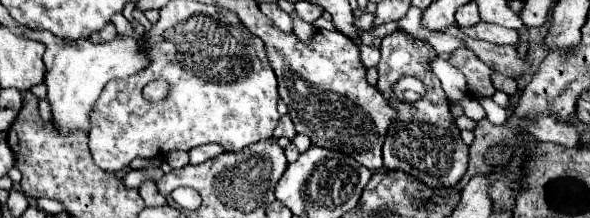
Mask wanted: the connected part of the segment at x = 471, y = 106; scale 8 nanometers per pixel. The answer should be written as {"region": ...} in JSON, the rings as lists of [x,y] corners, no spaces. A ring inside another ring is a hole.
{"region":[[[466,96],[466,98],[462,98],[462,100],[460,100],[460,104],[462,104],[462,108],[464,108],[464,114],[466,114],[468,118],[472,118],[474,122],[480,122],[480,120],[484,120],[484,118],[486,118],[484,108],[482,108],[474,98]]]}

